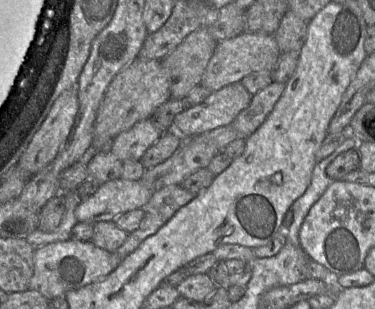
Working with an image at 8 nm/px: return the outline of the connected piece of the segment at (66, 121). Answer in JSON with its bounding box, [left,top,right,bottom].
[18,88,79,178]

